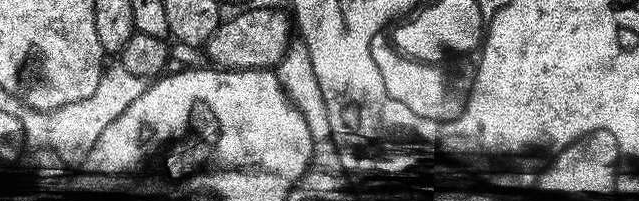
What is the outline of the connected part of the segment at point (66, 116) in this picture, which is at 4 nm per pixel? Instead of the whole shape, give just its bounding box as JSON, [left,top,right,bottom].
[19,65,146,155]

